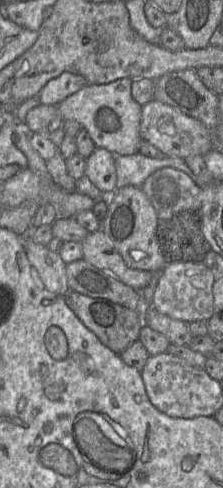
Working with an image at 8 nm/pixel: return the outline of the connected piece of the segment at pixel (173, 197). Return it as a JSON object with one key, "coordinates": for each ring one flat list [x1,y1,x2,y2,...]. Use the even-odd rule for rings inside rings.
{"coordinates":[[163,167,155,171,144,181,141,189,155,208,158,219,202,207,203,188,175,168]]}

